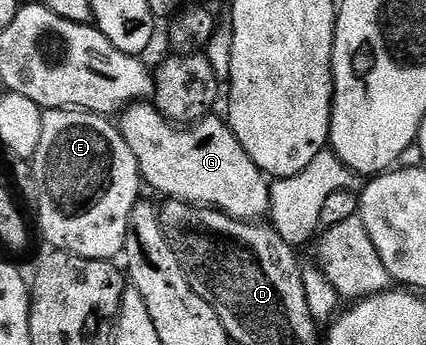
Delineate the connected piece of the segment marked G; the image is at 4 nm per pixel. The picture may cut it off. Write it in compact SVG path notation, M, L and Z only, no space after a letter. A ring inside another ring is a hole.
M147 100L129 105L120 119L119 131L134 159L138 159L143 184L157 189L161 198L219 209L240 221L255 222L269 216L272 207L269 178L246 155L227 120L219 121L216 115L209 115L191 127L179 129Z

